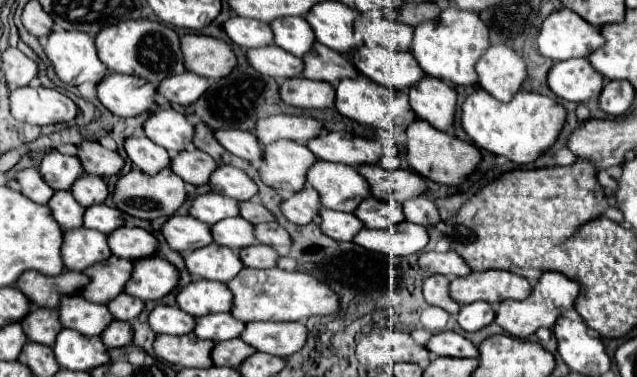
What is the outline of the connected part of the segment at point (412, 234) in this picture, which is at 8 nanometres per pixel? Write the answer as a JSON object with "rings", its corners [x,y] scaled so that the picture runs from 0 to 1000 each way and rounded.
{"rings":[[[633,589],[633,599],[604,605],[604,610],[567,605],[564,621],[554,631],[554,642],[586,668],[614,674],[614,679],[642,679],[661,668],[670,653],[673,626],[664,599],[648,589]]]}

